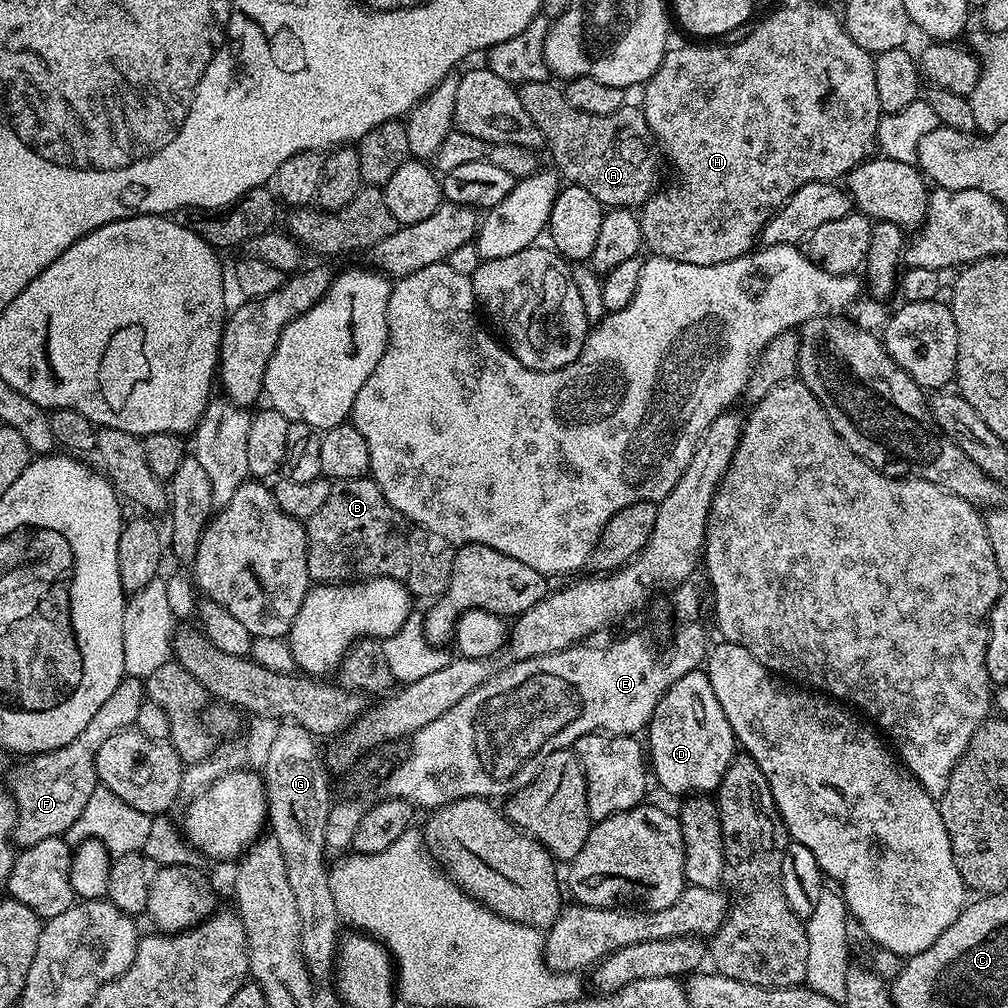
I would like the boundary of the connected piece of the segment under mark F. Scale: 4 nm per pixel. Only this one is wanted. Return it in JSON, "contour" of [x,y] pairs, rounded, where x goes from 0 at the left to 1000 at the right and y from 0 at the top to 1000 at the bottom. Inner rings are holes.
{"contour":[[[124,673],[120,675],[117,685],[101,696],[101,704],[96,704],[93,712],[81,723],[81,728],[73,732],[65,740],[53,746],[42,746],[33,749],[25,758],[17,757],[6,767],[6,781],[12,787],[16,797],[16,822],[12,832],[20,841],[34,839],[34,835],[42,835],[42,831],[63,829],[69,819],[81,808],[89,788],[97,781],[95,773],[95,749],[101,736],[109,732],[109,728],[130,723],[137,712],[137,704],[143,699],[145,688],[143,675]]]}

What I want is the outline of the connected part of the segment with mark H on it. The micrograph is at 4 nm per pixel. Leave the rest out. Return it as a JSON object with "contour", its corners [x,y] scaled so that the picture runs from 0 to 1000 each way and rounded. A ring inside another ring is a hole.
{"contour":[[[790,4],[787,8],[774,8],[766,12],[758,21],[751,23],[747,33],[731,44],[719,42],[687,42],[680,48],[664,47],[659,54],[659,61],[653,69],[638,84],[639,103],[637,110],[647,130],[654,150],[671,166],[676,183],[667,183],[663,188],[652,189],[634,207],[633,213],[637,224],[639,246],[648,254],[665,256],[669,260],[685,260],[688,264],[708,264],[712,260],[724,260],[733,254],[740,254],[751,245],[754,229],[760,224],[769,210],[773,208],[800,181],[832,180],[840,176],[842,169],[862,158],[869,140],[869,130],[875,114],[871,101],[871,85],[867,85],[866,53],[855,50],[847,38],[837,28],[837,21],[821,8],[813,4]]]}

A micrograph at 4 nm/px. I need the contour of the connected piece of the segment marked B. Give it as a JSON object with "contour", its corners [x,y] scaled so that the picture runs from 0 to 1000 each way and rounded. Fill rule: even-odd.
{"contour":[[[368,474],[335,476],[329,480],[323,498],[304,518],[306,525],[306,574],[310,577],[345,577],[350,573],[391,573],[401,575],[407,565],[406,521],[401,511],[379,490]]]}

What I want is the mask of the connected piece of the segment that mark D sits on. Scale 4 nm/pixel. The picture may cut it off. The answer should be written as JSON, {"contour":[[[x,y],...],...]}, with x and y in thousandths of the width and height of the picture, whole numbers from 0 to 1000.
{"contour":[[[698,665],[677,669],[673,677],[663,682],[661,688],[657,688],[649,708],[643,714],[642,730],[641,750],[645,755],[645,766],[650,777],[652,774],[665,789],[675,790],[674,792],[682,792],[688,788],[709,787],[727,750],[732,746],[728,724],[724,716],[720,716],[720,708],[716,708],[716,700],[708,688],[708,681],[704,681],[704,673]]]}

